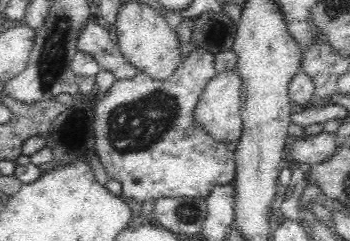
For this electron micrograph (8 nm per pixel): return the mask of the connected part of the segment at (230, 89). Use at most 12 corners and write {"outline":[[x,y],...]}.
{"outline":[[215,74],[195,120],[217,141],[242,130],[240,76]]}

